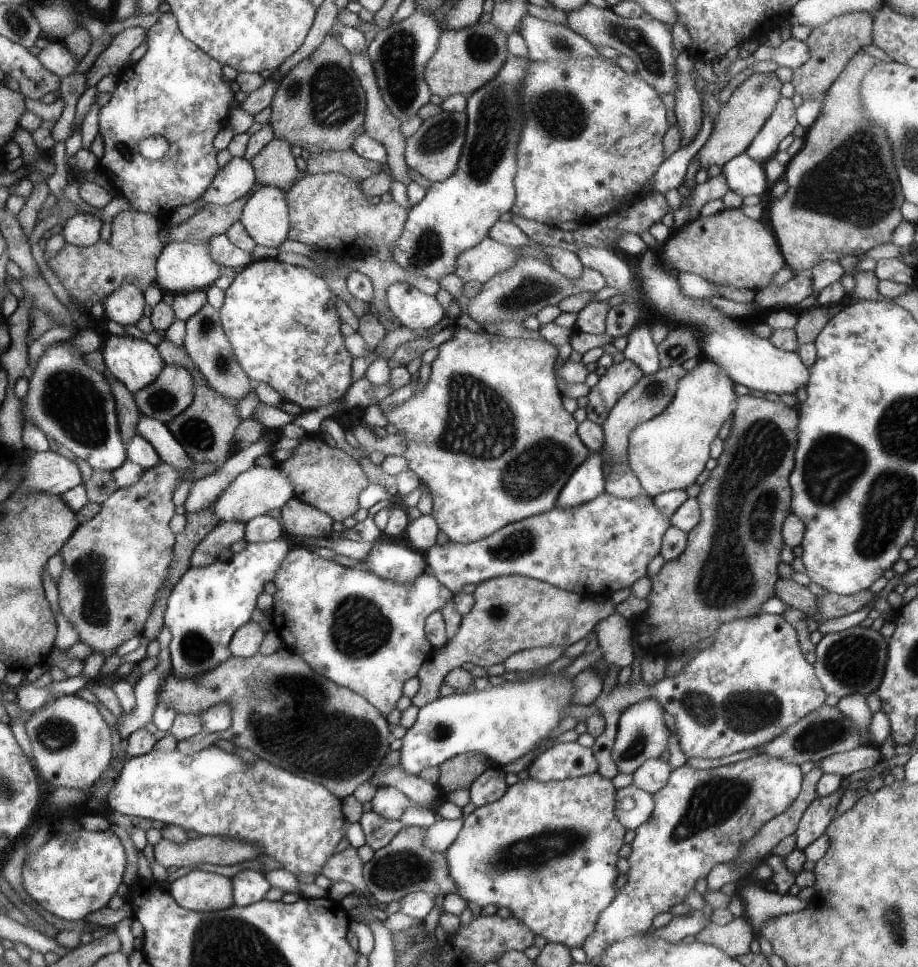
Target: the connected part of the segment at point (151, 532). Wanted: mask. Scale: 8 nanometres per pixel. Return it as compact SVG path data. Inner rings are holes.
M165 462L146 469L136 484L122 487L110 496L103 503L102 512L81 525L65 548L64 572L59 579L61 610L80 631L81 641L93 648L93 654L106 652L106 656L111 656L127 640L144 635L145 624L172 572L170 564L174 562L173 548L176 544L176 535L169 525L174 518L172 492L176 484L187 476Z

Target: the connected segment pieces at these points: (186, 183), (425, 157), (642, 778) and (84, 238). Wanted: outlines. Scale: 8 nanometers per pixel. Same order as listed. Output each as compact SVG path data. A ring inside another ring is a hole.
M164 13L160 22L152 26L149 29L148 49L144 56L134 65L131 65L130 70L127 72L127 76L118 80L118 86L113 99L108 106L102 107L100 110L100 133L104 135L105 144L107 146L104 158L99 160L100 169L105 172L114 181L114 188L120 190L120 195L126 197L130 206L135 211L151 214L160 221L166 221L167 217L183 204L190 204L194 200L198 200L206 191L209 190L210 184L217 176L217 172L220 170L217 161L216 150L212 146L212 140L214 136L228 124L228 104L232 102L232 90L230 86L222 80L222 66L214 57L208 56L206 52L200 50L198 45L195 45L193 41L187 38L179 28L177 18L170 13ZM156 135L162 135L170 143L170 148L166 151L162 159L148 160L144 158L140 152L138 152L138 143L141 140L146 140L148 137Z
M441 111L422 121L422 124L405 141L405 161L409 168L422 174L430 182L442 182L454 174L464 146L467 131L466 113Z
M661 757L645 760L632 774L633 784L646 792L654 794L670 778L674 769Z
M80 213L66 222L63 233L69 244L91 247L103 239L104 227L105 223L98 214Z

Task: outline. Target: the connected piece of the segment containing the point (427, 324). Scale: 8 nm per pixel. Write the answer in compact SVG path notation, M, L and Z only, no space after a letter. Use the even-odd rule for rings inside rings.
M408 281L397 282L387 288L386 304L402 326L414 330L433 327L446 315L445 308L435 296L423 293Z

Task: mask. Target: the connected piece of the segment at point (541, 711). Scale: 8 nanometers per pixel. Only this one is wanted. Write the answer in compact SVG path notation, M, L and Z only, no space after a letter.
M557 672L532 678L528 682L525 680L524 682L508 682L504 686L492 685L481 691L458 691L447 697L439 696L419 710L413 726L401 738L403 745L400 748L400 772L417 775L421 770L440 766L460 753L485 754L494 762L494 766L500 768L509 762L514 762L558 726L561 721L560 711L574 704L576 690L575 678L562 678Z

